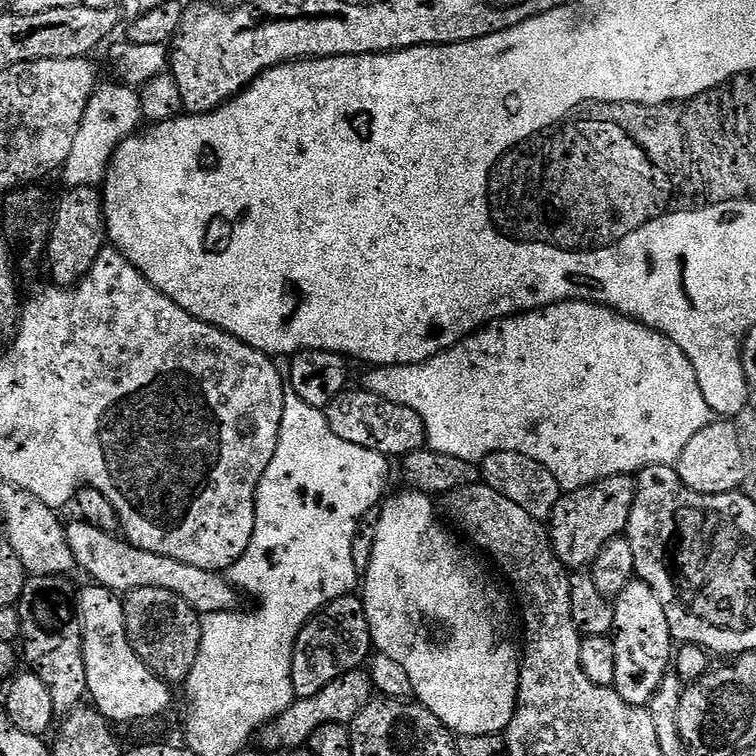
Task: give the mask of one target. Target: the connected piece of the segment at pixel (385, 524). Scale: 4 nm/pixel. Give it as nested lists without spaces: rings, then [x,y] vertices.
[[[404,490],[401,496],[383,501],[374,550],[363,573],[364,623],[371,647],[402,666],[407,687],[412,687],[413,694],[438,723],[456,732],[457,737],[495,736],[505,731],[516,710],[514,676],[504,669],[504,656],[496,641],[496,624],[484,609],[484,596],[478,585],[471,584],[460,572],[452,572],[448,576],[446,569],[436,568],[428,584],[420,588],[420,576],[416,573],[420,548],[448,548],[452,544],[451,538],[440,529],[432,504],[429,497],[415,490]]]

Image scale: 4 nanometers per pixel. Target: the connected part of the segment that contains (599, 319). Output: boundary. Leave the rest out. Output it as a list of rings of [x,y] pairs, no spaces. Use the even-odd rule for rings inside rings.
[[[586,303],[549,304],[543,310],[525,312],[485,326],[468,339],[460,341],[451,349],[450,354],[435,356],[426,364],[413,364],[407,372],[396,372],[396,376],[408,376],[408,380],[404,380],[404,384],[392,384],[392,396],[396,396],[396,404],[401,404],[409,412],[415,413],[424,429],[424,442],[429,451],[469,462],[476,462],[479,456],[494,454],[525,456],[526,459],[541,464],[556,479],[557,486],[561,488],[559,491],[564,494],[577,492],[579,488],[591,488],[598,481],[611,476],[627,476],[637,474],[643,468],[675,465],[682,450],[686,450],[690,443],[690,438],[694,438],[694,434],[698,434],[698,430],[706,426],[706,420],[700,417],[701,409],[698,407],[697,397],[688,393],[683,378],[676,373],[676,368],[668,361],[666,353],[651,348],[646,341],[639,340],[636,336],[631,336],[618,321],[611,320],[616,319],[611,315],[599,316],[596,312],[599,311],[593,305]]]

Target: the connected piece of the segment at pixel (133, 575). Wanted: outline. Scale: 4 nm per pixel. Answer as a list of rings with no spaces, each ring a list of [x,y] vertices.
[[[76,519],[65,527],[67,544],[73,554],[74,563],[91,574],[99,587],[117,594],[127,594],[135,589],[162,589],[178,594],[197,613],[219,612],[227,607],[225,596],[220,593],[220,579],[217,573],[210,573],[200,567],[178,562],[176,559],[142,551],[139,546],[115,535],[104,532],[83,519]]]

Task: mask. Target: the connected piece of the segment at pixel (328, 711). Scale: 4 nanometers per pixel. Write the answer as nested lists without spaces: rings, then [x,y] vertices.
[[[356,669],[346,673],[342,679],[335,680],[318,692],[313,698],[295,699],[286,711],[275,717],[261,733],[263,744],[270,750],[290,750],[301,748],[318,727],[324,724],[349,725],[361,711],[372,694],[369,673]]]

